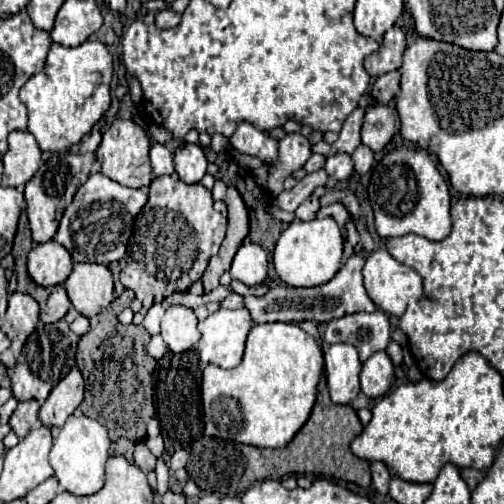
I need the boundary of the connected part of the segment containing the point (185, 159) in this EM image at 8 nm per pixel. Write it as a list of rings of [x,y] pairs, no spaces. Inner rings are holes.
[[[182,145],[176,149],[174,153],[174,167],[176,173],[180,177],[180,181],[192,185],[192,183],[200,183],[200,179],[206,175],[206,157],[204,151],[200,149],[200,145]]]

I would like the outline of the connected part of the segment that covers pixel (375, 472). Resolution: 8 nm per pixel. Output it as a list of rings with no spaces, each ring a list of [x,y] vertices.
[[[372,463],[372,465],[370,465],[370,471],[372,471],[372,487],[374,487],[380,495],[388,495],[390,473],[386,471],[384,463]]]

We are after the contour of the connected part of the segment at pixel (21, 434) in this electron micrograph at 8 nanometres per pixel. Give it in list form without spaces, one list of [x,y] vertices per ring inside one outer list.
[[[34,399],[18,403],[16,411],[10,417],[10,427],[18,435],[18,439],[24,439],[38,423],[38,409],[40,409],[40,403]]]

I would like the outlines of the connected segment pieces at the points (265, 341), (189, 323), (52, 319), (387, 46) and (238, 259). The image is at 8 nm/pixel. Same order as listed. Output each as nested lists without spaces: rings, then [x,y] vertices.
[[[262,323],[254,325],[248,333],[246,353],[238,367],[218,369],[208,365],[202,371],[202,407],[204,407],[204,433],[236,443],[254,447],[284,447],[298,429],[306,423],[314,401],[316,387],[324,371],[324,353],[316,339],[300,329],[296,323]]]
[[[172,305],[166,309],[162,319],[162,339],[166,341],[172,353],[184,353],[192,349],[198,339],[200,331],[196,329],[198,319],[192,309],[182,305]]]
[[[56,285],[50,291],[50,297],[48,297],[46,307],[40,311],[40,321],[42,323],[56,323],[56,321],[60,321],[68,313],[70,305],[72,303],[70,303],[64,287],[62,285]]]
[[[392,27],[384,33],[382,45],[378,47],[378,51],[370,53],[364,61],[364,69],[370,77],[380,77],[388,71],[394,71],[402,65],[402,55],[406,49],[406,37],[402,33],[400,27]]]
[[[244,241],[242,247],[238,249],[230,273],[234,279],[242,281],[248,287],[256,287],[264,283],[268,277],[268,255],[266,251],[250,241]]]

